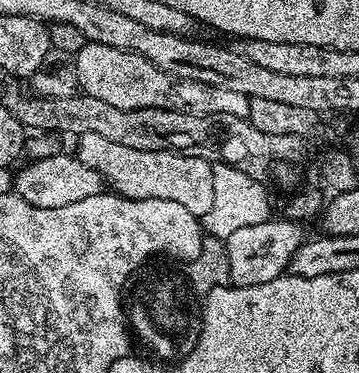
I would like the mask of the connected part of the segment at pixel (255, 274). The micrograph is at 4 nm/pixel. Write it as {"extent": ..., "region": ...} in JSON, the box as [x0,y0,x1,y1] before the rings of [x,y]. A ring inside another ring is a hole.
{"extent":[224,218,307,287],"region":[[[286,218],[275,219],[245,226],[224,239],[226,254],[229,257],[229,282],[234,287],[264,285],[273,278],[284,275],[290,267],[293,254],[303,245],[307,233],[300,223]]]}

